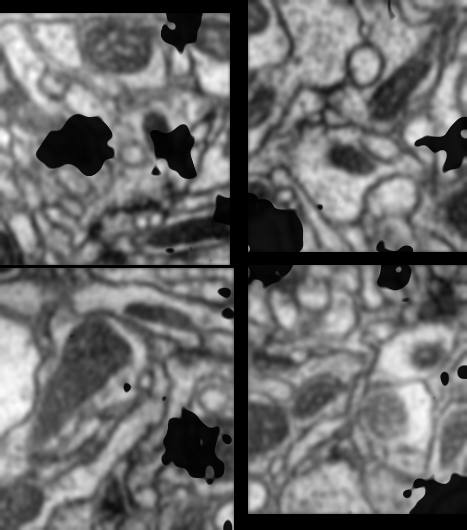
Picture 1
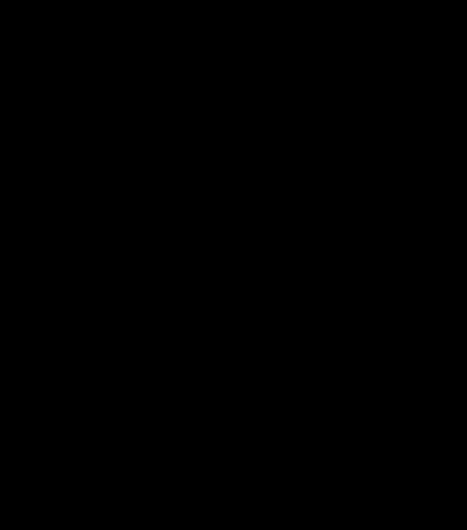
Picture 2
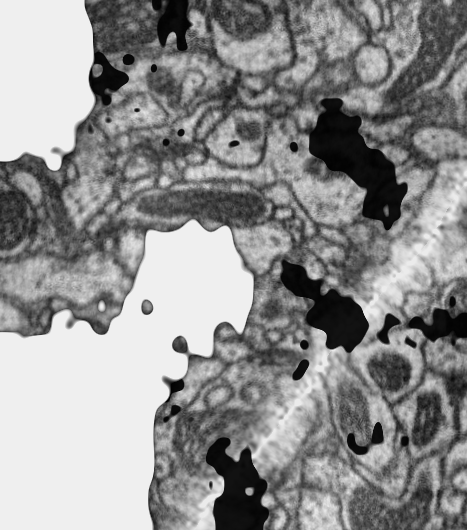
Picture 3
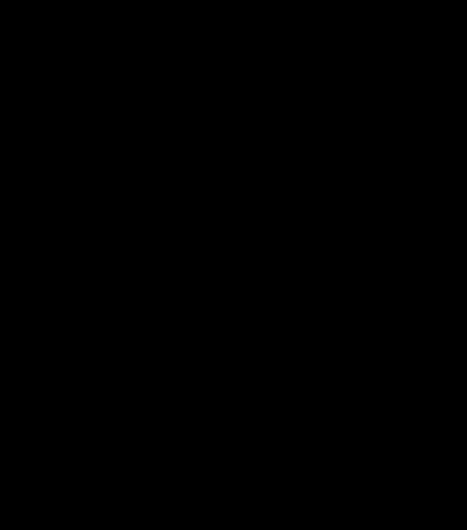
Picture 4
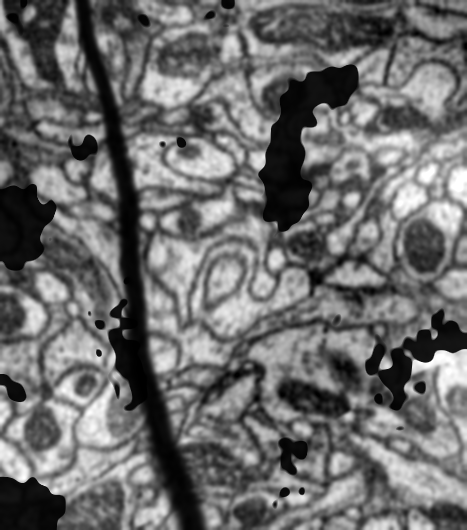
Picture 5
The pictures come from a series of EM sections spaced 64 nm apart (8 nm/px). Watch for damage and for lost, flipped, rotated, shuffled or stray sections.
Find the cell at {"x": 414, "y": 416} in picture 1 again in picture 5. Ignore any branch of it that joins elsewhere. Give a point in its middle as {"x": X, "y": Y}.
{"x": 115, "y": 417}

